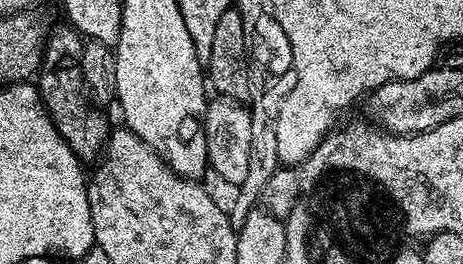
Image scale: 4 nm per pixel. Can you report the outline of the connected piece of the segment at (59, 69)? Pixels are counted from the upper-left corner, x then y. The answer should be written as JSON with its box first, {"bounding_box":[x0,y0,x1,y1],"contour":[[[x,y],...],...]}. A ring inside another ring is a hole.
{"bounding_box":[34,24,110,163],"contour":[[[67,24],[53,29],[44,43],[44,54],[40,57],[40,69],[34,85],[40,91],[44,109],[56,125],[56,131],[64,138],[64,143],[76,153],[81,163],[95,163],[108,144],[110,125],[103,109],[90,104],[84,88],[84,77],[80,71],[85,39],[79,30]],[[40,78],[40,79],[39,79]],[[96,109],[96,110],[95,110]]]}

